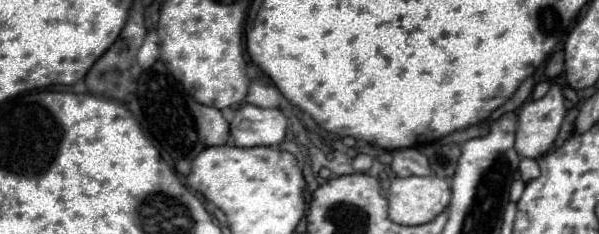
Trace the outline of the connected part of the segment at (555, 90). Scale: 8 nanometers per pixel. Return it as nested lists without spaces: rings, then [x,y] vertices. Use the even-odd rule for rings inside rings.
[[[551,85],[539,101],[525,103],[519,109],[519,127],[515,151],[521,157],[537,159],[553,145],[565,117],[565,97],[561,85]]]

